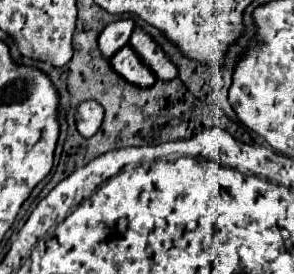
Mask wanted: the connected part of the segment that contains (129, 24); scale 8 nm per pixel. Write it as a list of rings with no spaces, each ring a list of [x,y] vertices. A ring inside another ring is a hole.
[[[117,20],[117,22],[111,22],[109,26],[105,26],[105,30],[99,36],[101,54],[105,58],[111,58],[119,48],[123,48],[129,42],[133,28],[135,28],[133,20]]]

